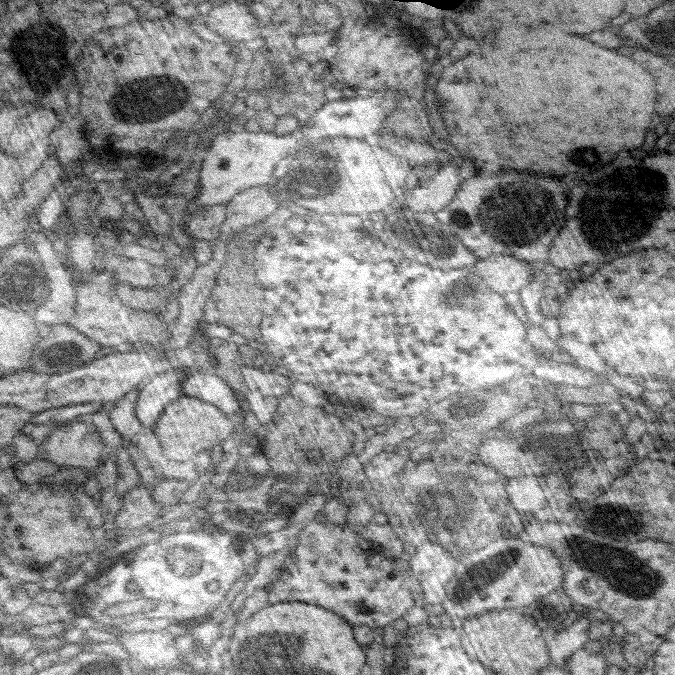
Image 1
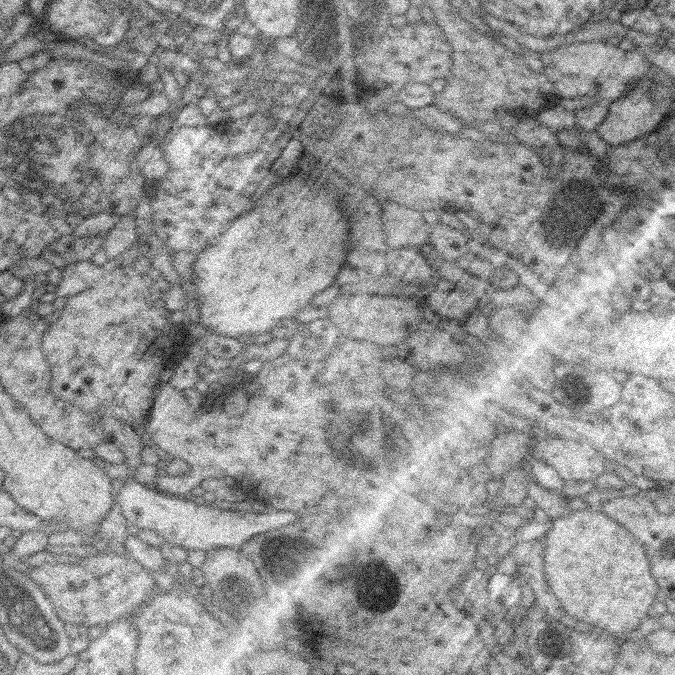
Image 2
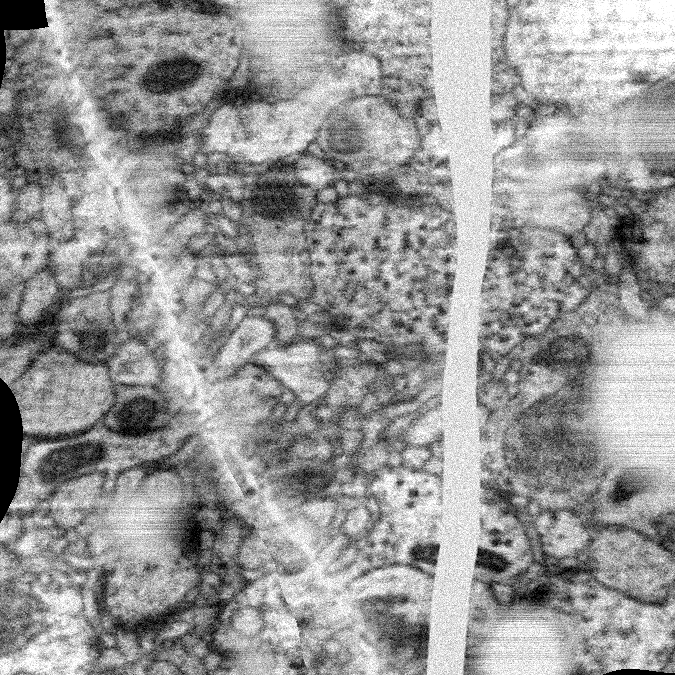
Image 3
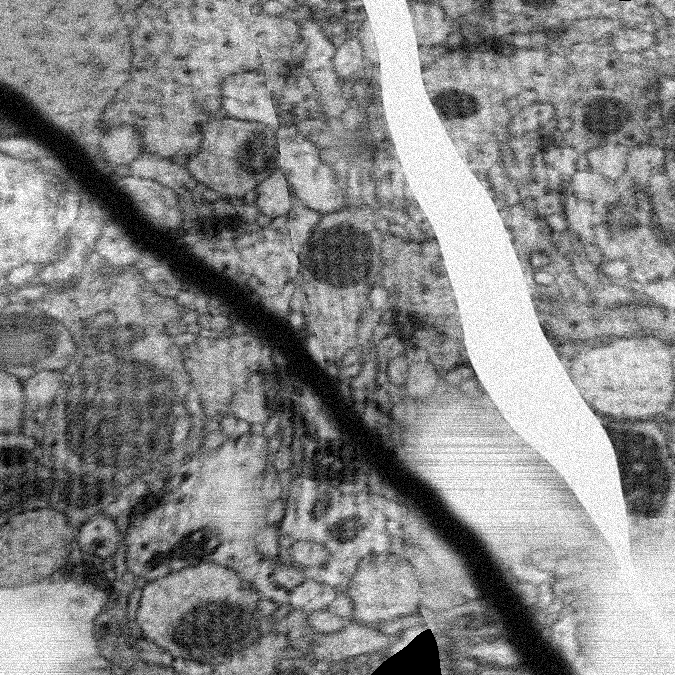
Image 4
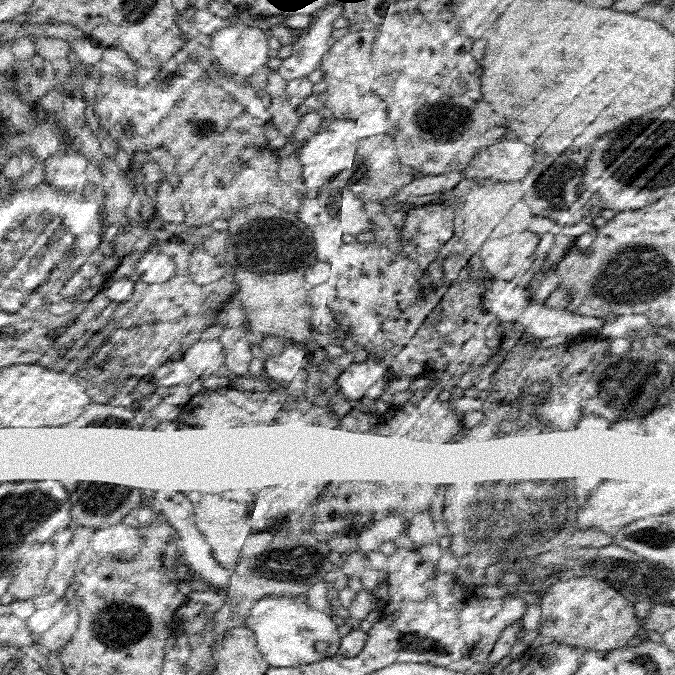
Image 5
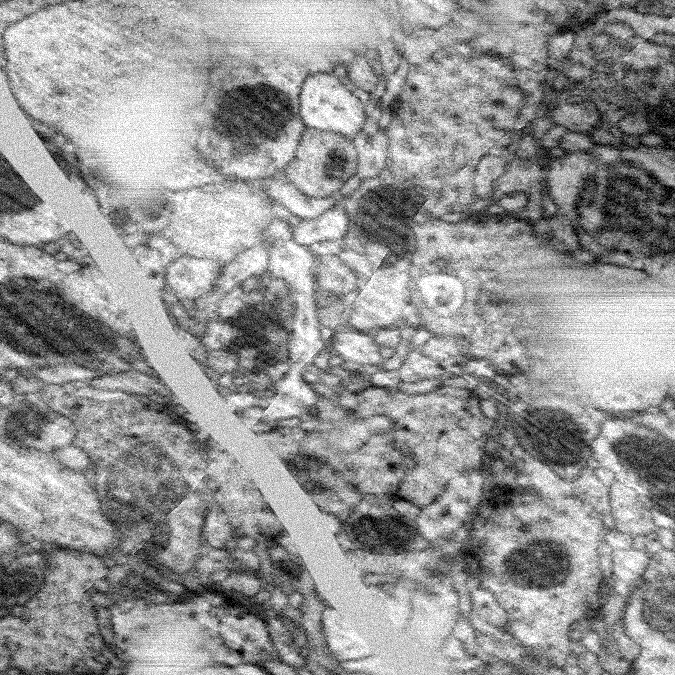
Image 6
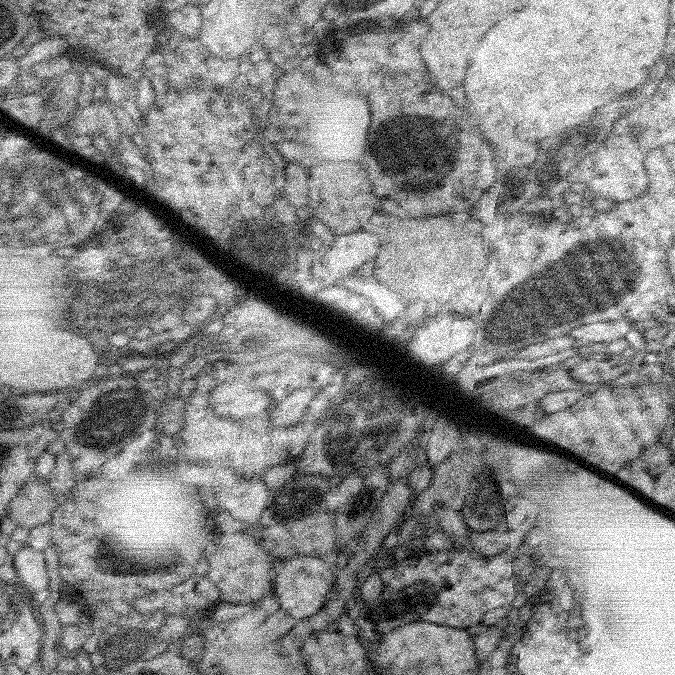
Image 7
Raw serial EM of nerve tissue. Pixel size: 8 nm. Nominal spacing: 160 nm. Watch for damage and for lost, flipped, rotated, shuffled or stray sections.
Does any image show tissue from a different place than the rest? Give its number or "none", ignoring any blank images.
2

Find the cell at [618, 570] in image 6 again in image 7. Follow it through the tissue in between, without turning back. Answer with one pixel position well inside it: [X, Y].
[32, 571]

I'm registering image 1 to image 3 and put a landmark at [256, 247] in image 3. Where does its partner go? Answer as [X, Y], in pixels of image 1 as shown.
[210, 277]

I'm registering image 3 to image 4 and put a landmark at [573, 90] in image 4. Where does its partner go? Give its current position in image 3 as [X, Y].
[90, 54]

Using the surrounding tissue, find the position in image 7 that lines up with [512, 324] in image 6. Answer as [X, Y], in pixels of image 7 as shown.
[153, 297]

